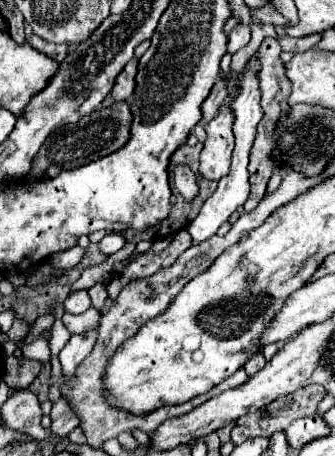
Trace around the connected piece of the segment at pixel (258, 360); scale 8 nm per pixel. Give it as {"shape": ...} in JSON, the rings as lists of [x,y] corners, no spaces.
{"shape":[[[258,352],[258,354],[254,354],[252,358],[248,358],[248,362],[244,364],[244,370],[246,370],[246,374],[256,374],[258,370],[264,368],[264,364],[266,364],[266,360],[264,360],[264,356]]]}

